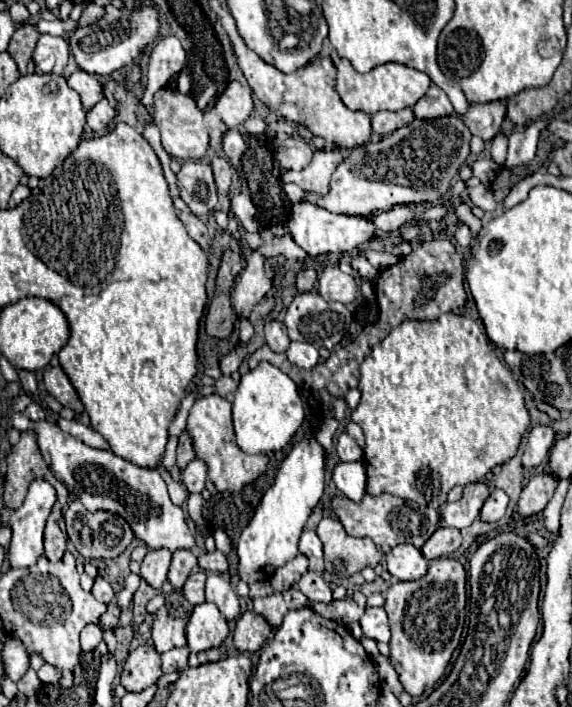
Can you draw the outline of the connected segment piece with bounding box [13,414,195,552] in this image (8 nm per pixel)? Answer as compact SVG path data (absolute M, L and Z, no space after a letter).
M15 414L13 420L13 426L17 430L31 428L37 432L39 450L43 450L43 456L47 458L47 466L51 468L53 476L63 482L69 492L77 494L77 498L89 512L107 510L123 516L131 526L135 538L143 540L153 550L167 548L173 552L177 548L191 550L195 546L195 534L189 530L183 510L171 502L167 494L167 484L161 478L159 470L139 468L115 456L111 450L91 448L47 420L33 422L25 414Z

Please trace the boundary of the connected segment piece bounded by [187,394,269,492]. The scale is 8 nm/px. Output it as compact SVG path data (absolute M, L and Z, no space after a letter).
M217 394L203 396L195 400L189 420L187 420L187 430L193 438L195 454L197 458L205 460L209 466L209 480L215 484L219 492L239 492L253 480L257 480L265 468L267 468L267 456L265 454L245 454L237 442L235 442L235 432L233 432L233 420L231 420L231 404L223 400Z

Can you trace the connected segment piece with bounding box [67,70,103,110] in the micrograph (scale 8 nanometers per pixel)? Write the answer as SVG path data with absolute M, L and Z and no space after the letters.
M77 70L67 78L67 82L75 92L79 92L85 110L91 110L99 100L103 100L103 88L95 76Z

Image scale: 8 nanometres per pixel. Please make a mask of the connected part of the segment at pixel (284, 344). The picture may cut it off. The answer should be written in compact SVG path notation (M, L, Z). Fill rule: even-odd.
M277 320L265 322L265 342L273 352L285 352L291 344L285 324L277 322Z

